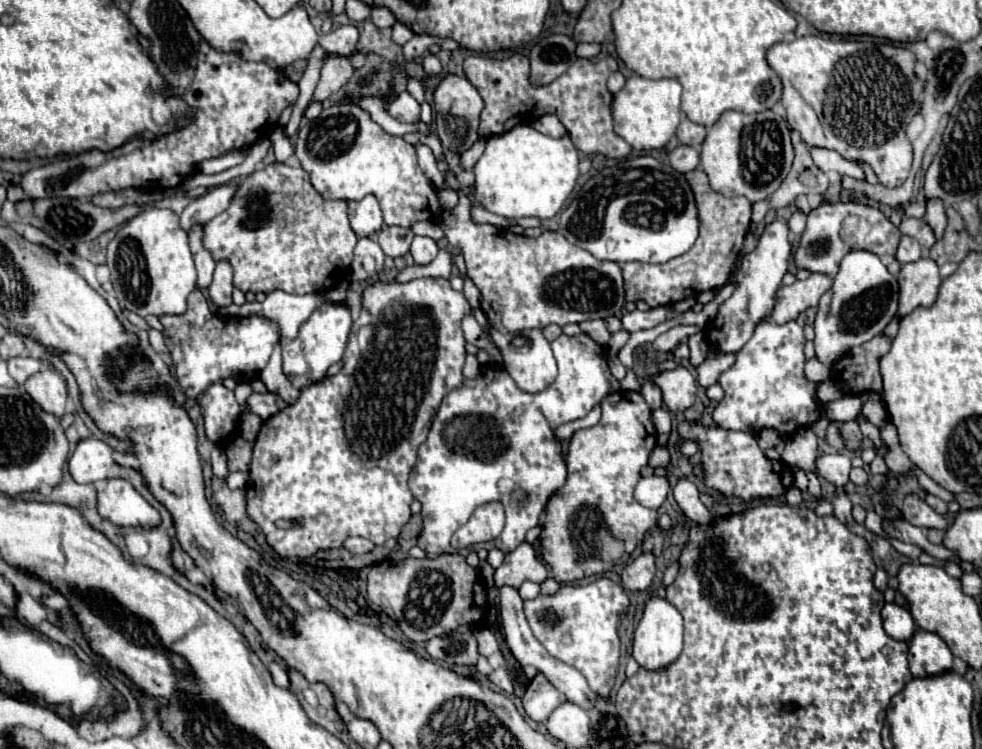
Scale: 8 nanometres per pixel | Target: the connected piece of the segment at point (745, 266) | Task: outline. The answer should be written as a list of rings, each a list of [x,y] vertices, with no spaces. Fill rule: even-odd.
[[[775,219],[765,225],[757,247],[741,259],[741,265],[733,277],[735,291],[733,295],[719,307],[719,313],[713,321],[707,323],[705,335],[709,343],[717,343],[723,353],[737,353],[753,335],[753,329],[759,321],[767,319],[771,307],[775,303],[775,293],[781,287],[781,279],[787,273],[787,259],[791,257],[789,243],[789,227],[787,221]]]

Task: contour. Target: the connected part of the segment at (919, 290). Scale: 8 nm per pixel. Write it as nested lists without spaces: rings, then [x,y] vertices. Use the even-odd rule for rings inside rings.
[[[923,257],[917,263],[905,263],[899,271],[899,317],[909,315],[915,307],[931,307],[935,303],[941,275],[933,259]]]

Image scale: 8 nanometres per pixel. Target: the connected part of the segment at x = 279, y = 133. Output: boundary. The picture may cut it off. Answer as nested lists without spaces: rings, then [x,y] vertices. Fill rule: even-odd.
[[[277,127],[273,133],[271,133],[271,143],[273,143],[273,151],[275,151],[275,157],[279,161],[289,161],[295,153],[293,145],[289,143],[287,135],[283,133],[283,127]]]

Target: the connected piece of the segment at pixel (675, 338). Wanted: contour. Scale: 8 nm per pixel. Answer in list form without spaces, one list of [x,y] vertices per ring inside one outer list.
[[[685,325],[673,327],[673,329],[669,329],[667,333],[659,335],[659,337],[653,341],[653,347],[655,347],[657,351],[673,351],[673,349],[681,343],[681,339],[685,339],[685,337],[697,333],[697,331],[699,331],[697,327],[685,327]]]

